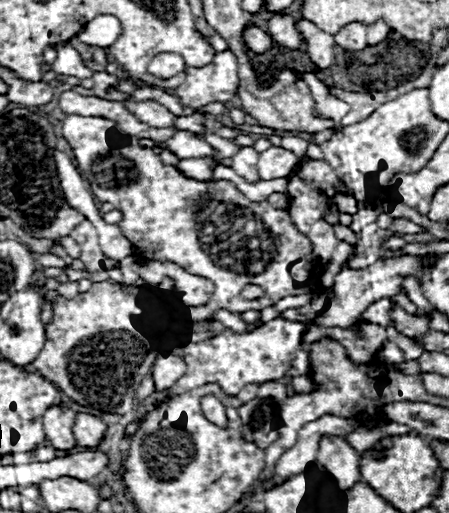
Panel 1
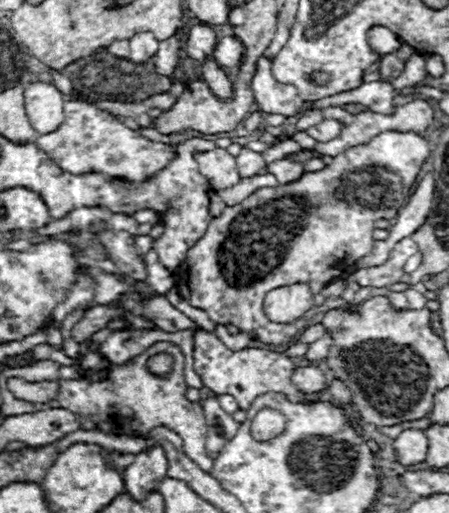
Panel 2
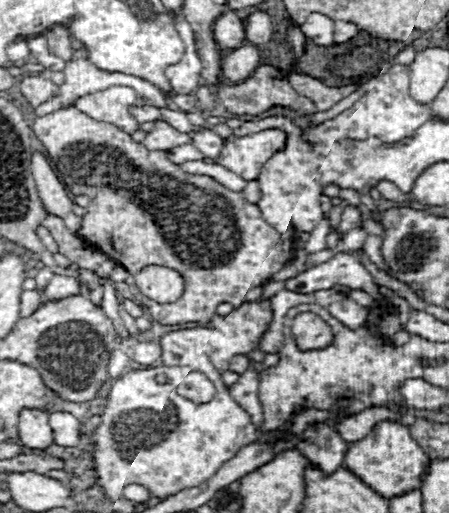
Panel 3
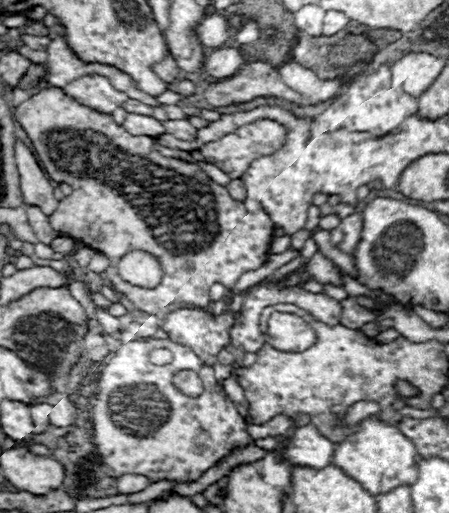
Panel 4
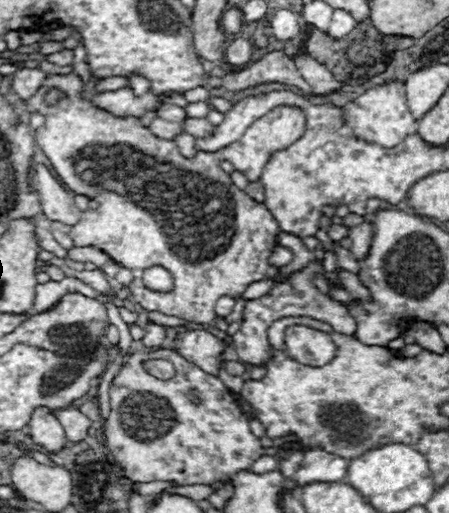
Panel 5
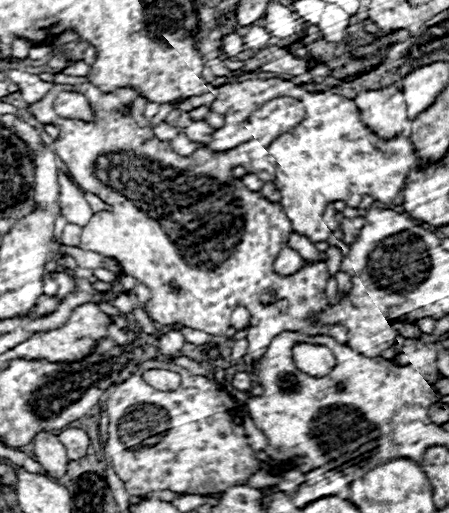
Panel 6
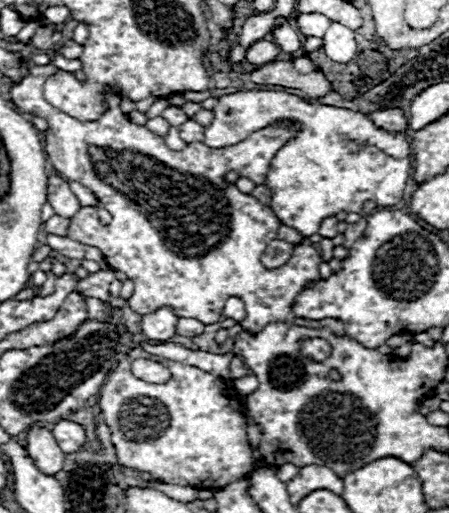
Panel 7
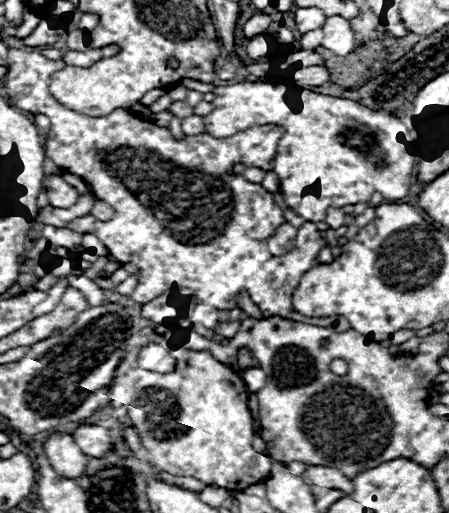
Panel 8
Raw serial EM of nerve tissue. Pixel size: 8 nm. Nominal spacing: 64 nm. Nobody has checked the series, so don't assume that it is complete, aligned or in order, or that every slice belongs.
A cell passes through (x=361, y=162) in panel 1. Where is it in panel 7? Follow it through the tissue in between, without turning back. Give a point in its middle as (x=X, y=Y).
(x=394, y=121)

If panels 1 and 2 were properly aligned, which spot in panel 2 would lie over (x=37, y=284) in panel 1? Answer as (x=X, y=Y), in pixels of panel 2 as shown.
(x=448, y=295)

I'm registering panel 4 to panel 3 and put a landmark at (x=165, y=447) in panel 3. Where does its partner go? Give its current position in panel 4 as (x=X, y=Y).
(x=160, y=439)

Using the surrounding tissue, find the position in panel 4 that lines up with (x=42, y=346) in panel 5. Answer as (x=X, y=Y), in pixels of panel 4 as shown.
(x=7, y=343)

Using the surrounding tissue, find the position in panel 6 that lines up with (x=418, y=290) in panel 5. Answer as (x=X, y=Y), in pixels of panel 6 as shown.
(x=403, y=283)

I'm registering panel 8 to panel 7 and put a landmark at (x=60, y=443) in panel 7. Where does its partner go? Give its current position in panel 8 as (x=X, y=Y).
(x=82, y=444)

